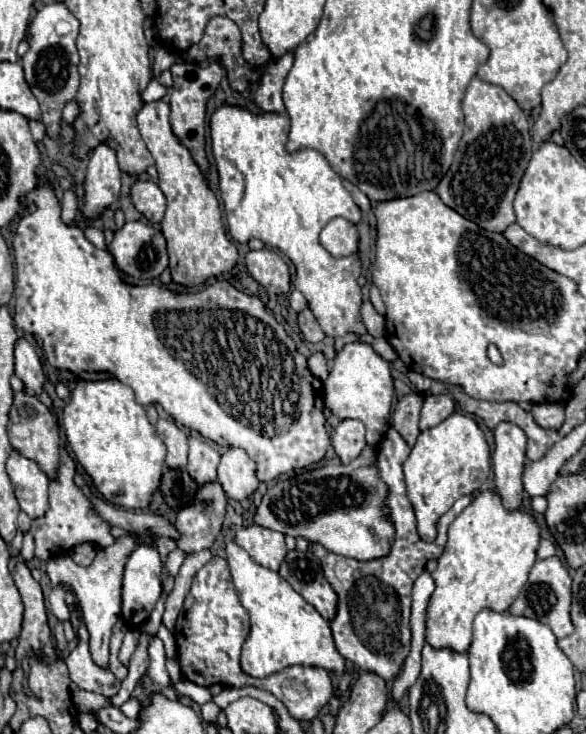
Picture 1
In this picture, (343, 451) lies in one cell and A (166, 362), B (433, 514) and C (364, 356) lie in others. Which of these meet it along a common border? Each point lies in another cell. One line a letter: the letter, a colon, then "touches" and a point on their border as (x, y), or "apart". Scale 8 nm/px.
A: touches (330, 442)
B: apart
C: touches (362, 423)

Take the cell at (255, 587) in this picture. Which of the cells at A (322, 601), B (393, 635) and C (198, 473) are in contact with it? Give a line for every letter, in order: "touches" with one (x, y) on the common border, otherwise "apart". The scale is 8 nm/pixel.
A: touches (302, 597)
B: touches (335, 645)
C: apart

